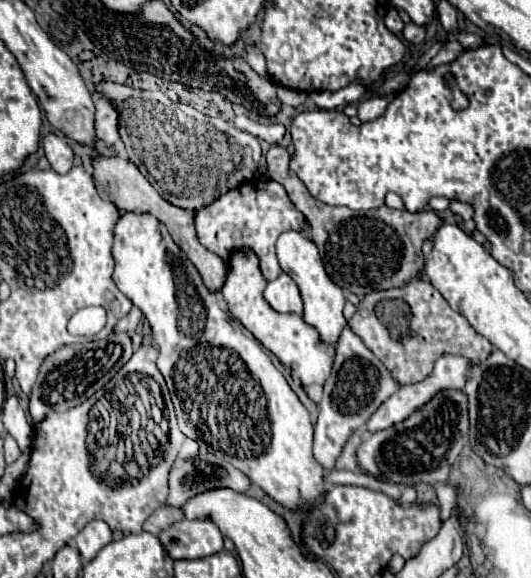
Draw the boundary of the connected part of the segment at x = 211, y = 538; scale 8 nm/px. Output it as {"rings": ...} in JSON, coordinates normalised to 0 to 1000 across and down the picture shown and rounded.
{"rings":[[[339,900],[298,920],[313,958],[328,969],[369,969],[418,955],[418,924],[399,900]]]}

